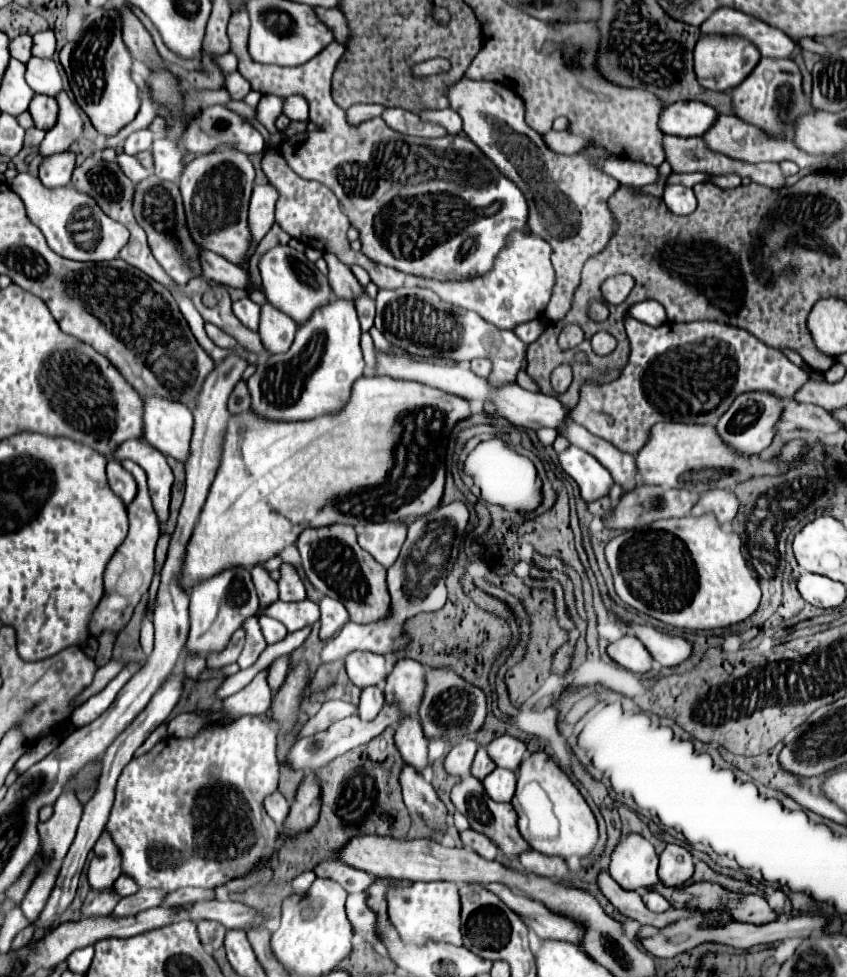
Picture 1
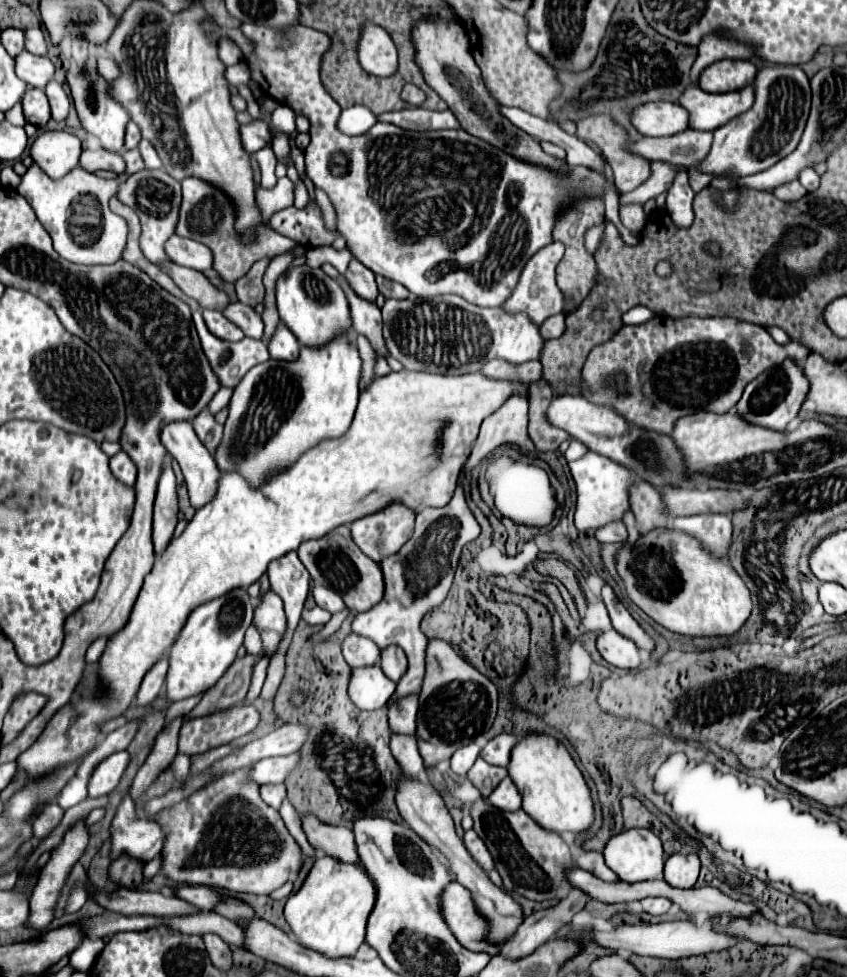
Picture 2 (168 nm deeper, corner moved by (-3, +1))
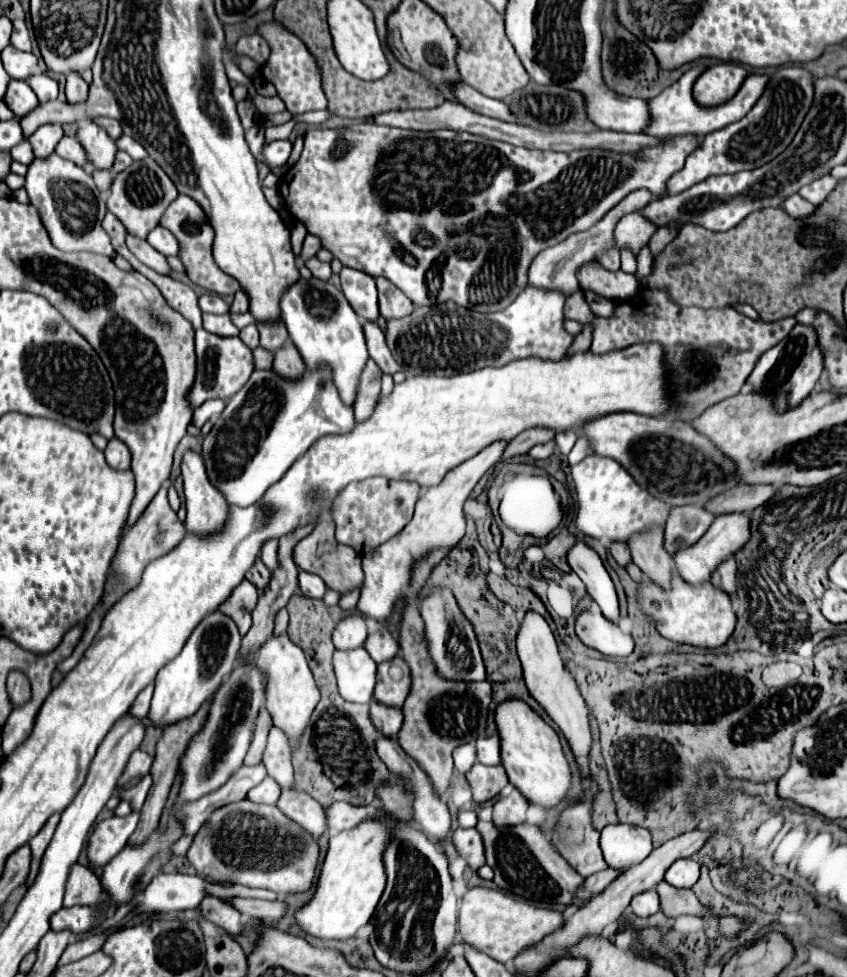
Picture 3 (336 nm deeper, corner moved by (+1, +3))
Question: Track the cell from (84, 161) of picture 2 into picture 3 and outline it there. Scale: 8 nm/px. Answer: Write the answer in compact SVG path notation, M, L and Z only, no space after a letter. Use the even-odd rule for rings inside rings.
M63 135L63 139L57 143L55 153L61 155L63 159L73 161L73 163L79 165L79 167L89 167L89 161L87 161L85 149L81 147L81 143L79 143L75 137L67 137L67 135Z

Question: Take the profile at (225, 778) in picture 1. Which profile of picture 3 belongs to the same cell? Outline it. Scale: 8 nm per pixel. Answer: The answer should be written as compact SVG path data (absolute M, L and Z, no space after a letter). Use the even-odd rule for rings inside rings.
M243 799L213 811L195 835L187 859L199 873L213 881L261 887L285 897L311 887L319 863L319 843L317 837L309 835L295 821L289 821L277 807Z

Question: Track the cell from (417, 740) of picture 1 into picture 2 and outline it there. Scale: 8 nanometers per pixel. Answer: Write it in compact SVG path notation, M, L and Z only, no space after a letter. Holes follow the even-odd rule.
M415 695L401 699L399 703L395 703L387 715L389 715L389 727L393 733L399 735L415 735L417 731L417 707L419 701Z

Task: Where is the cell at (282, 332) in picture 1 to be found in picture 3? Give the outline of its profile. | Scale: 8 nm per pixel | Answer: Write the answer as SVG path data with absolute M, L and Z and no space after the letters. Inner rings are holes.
M285 343L281 349L275 351L275 363L273 363L273 371L281 373L281 377L301 377L301 373L305 373L305 363L299 355L299 351L291 345Z

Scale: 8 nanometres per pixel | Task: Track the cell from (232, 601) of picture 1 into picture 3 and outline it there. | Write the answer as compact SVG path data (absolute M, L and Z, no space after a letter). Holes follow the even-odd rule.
M221 611L207 615L191 633L181 653L157 673L155 693L153 693L151 711L149 711L151 725L157 729L163 729L165 725L183 721L185 717L191 717L193 713L197 713L197 709L229 677L233 663L237 659L239 647L241 647L241 635L237 631L237 625Z

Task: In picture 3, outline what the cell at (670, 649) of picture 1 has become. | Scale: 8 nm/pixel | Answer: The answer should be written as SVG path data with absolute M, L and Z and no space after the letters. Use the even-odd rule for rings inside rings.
M577 541L567 553L567 563L569 563L571 571L577 573L577 577L585 583L587 593L601 607L603 615L609 621L619 621L617 593L615 593L609 573L603 567L603 561L595 553L595 549L585 545L583 541Z

